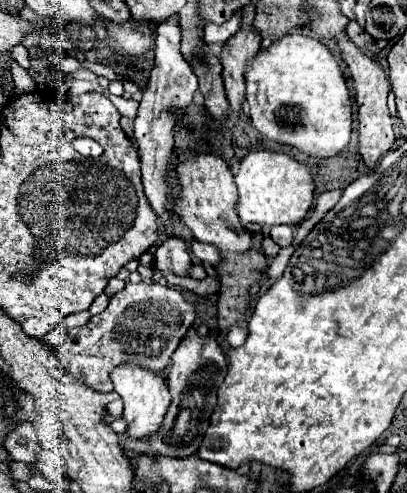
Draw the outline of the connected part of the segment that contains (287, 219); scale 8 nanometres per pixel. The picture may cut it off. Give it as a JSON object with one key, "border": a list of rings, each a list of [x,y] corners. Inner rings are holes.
{"border":[[[254,150],[246,154],[240,160],[238,172],[234,174],[234,184],[238,186],[236,214],[244,224],[254,222],[266,226],[294,226],[304,220],[314,198],[314,180],[308,168],[282,152]]]}

